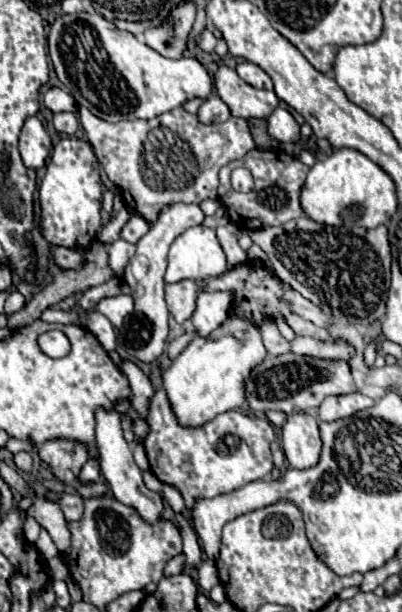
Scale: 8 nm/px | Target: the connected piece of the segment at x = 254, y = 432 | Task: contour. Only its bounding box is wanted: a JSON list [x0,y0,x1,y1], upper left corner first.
[144,390,274,516]

